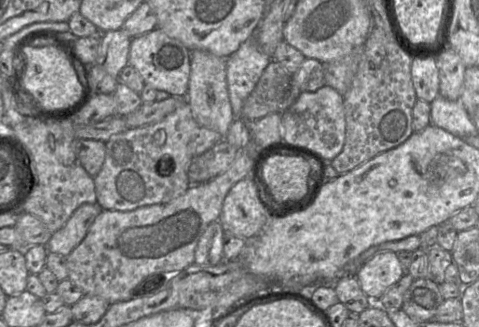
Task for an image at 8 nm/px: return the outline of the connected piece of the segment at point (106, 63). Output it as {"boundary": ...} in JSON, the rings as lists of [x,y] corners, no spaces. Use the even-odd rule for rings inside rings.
{"boundary":[[[123,28],[102,32],[96,64],[118,78],[122,69],[129,64],[131,41],[132,37]]]}

